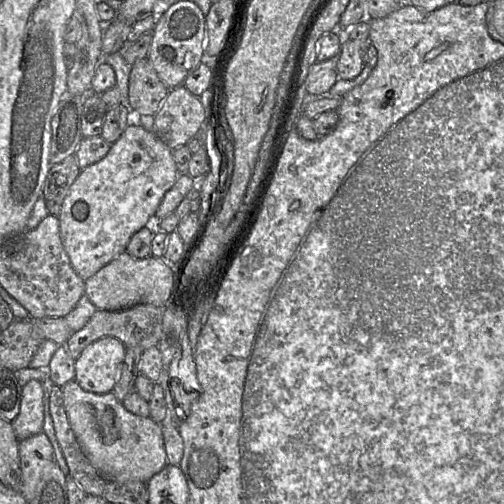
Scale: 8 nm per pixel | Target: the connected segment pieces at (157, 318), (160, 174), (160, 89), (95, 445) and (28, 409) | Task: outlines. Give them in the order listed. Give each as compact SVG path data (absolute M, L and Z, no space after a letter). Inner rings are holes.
M139 304L129 309L118 311L97 309L86 325L73 333L66 341L65 344L69 354L76 360L89 344L105 336L119 339L126 347L139 346L143 349L148 349L158 346L161 338L161 324L165 308L149 304Z
M128 125L104 158L80 170L58 216L62 245L80 278L93 276L126 251L137 231L153 224L158 206L178 176L172 149L141 125Z
M148 58L132 65L128 84L128 106L132 111L154 116L169 90Z
M75 380L64 384L62 391L65 410L76 439L91 465L103 478L118 483L129 481L147 483L168 464L161 424L150 416L141 417L129 412L113 392L91 393L82 389Z
M30 380L23 386L20 411L11 422L19 441L43 432L43 395L43 385L38 380Z

